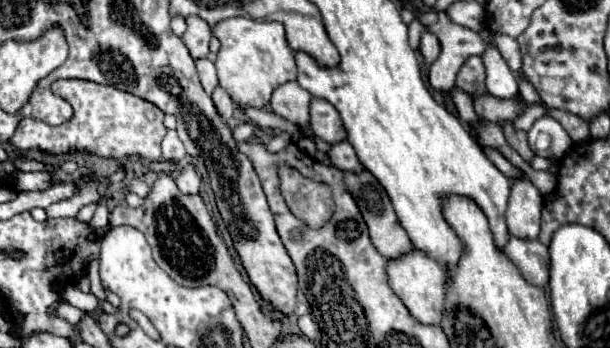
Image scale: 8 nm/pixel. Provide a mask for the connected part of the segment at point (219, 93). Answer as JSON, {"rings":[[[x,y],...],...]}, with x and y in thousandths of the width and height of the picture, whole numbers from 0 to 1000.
{"rings":[[[356,253],[356,259],[349,264],[349,299],[359,333],[362,333],[369,351],[372,351],[372,345],[382,333],[382,322],[385,322],[382,290],[372,276],[372,264],[369,264],[366,253]]]}

